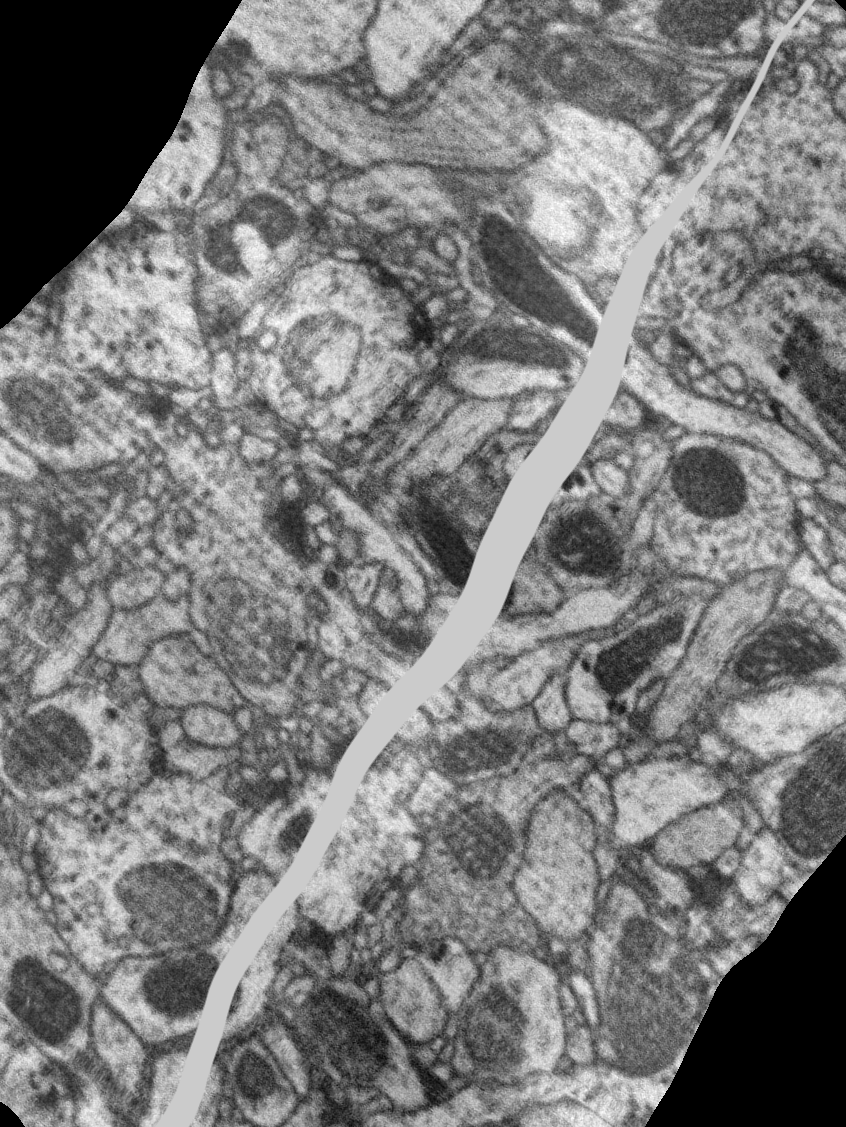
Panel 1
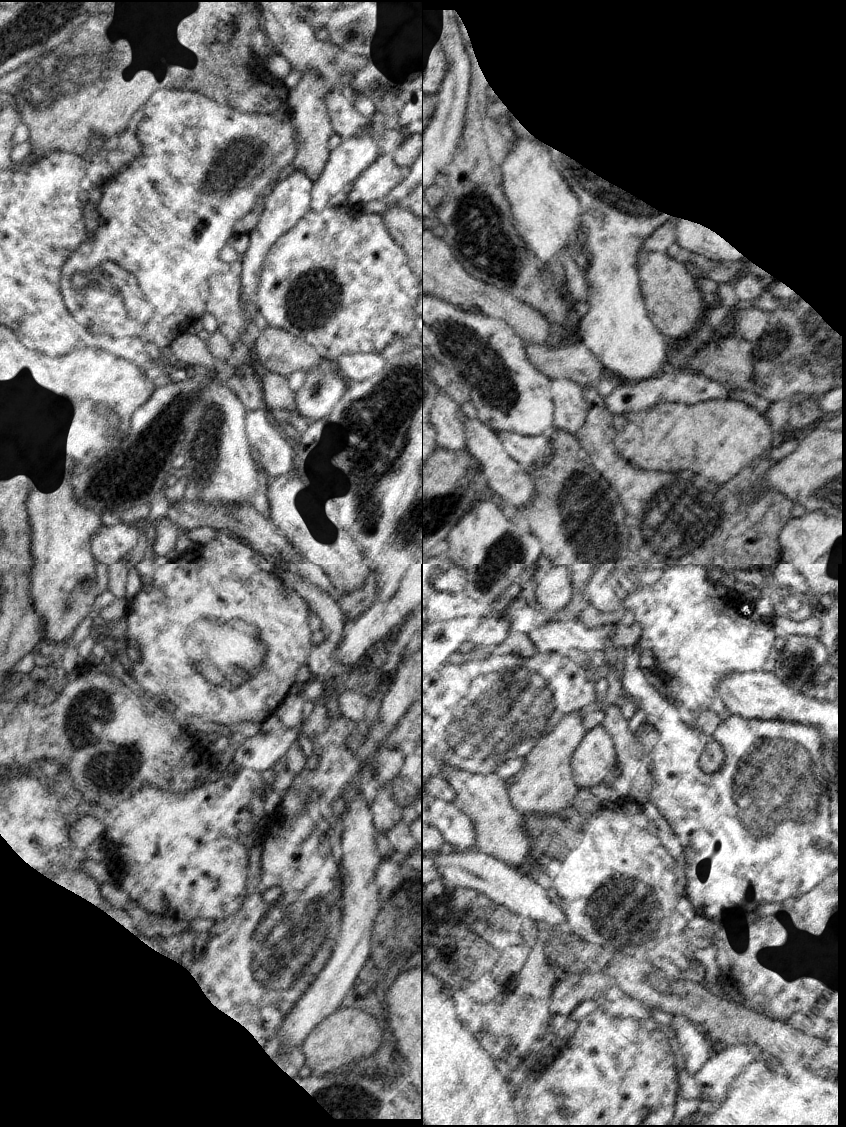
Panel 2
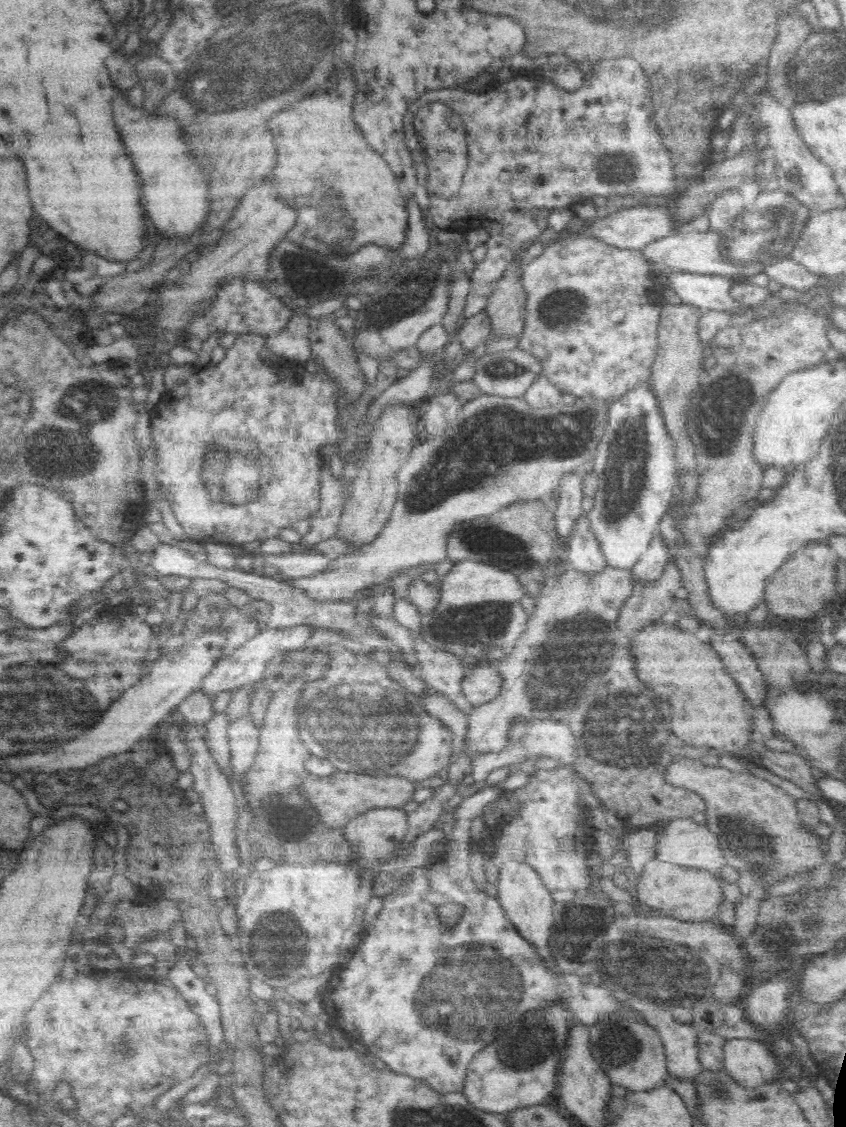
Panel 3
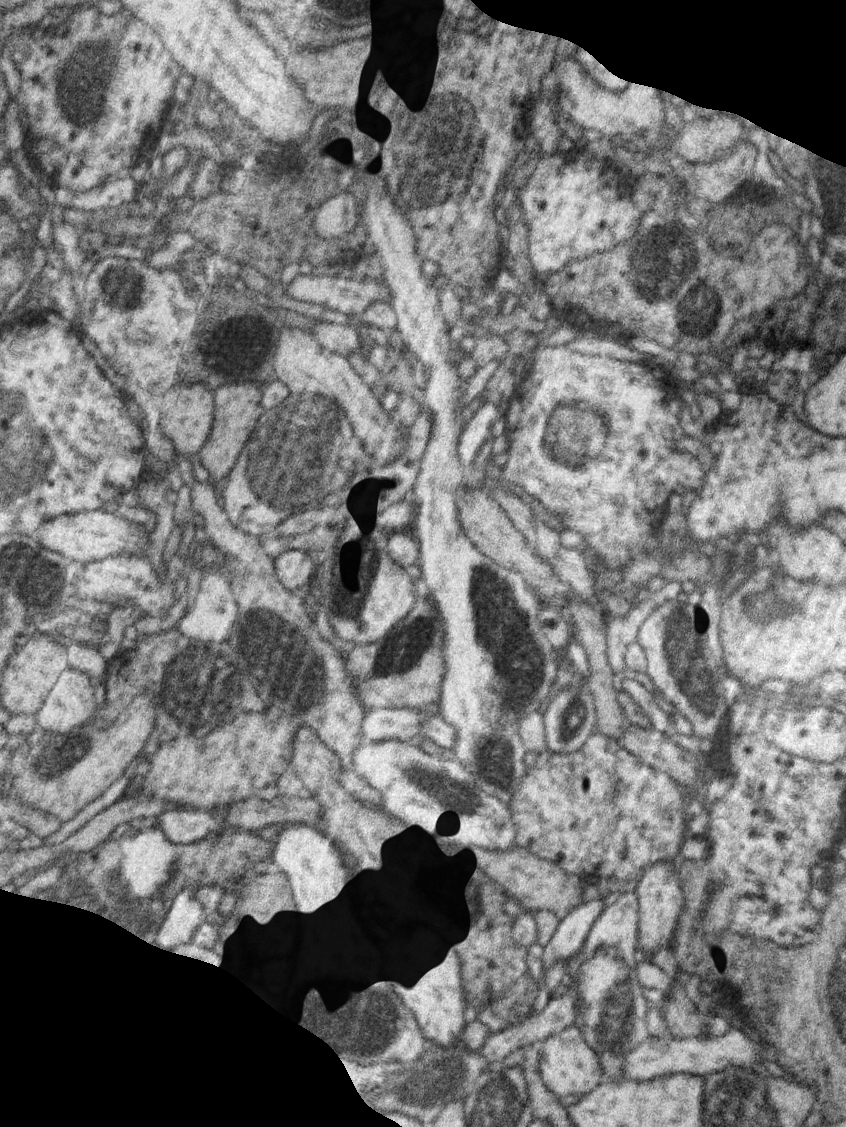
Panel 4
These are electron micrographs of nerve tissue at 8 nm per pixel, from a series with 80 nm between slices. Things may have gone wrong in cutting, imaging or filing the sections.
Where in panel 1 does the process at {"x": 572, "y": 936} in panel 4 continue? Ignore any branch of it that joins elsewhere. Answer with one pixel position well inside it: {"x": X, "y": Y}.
{"x": 814, "y": 537}

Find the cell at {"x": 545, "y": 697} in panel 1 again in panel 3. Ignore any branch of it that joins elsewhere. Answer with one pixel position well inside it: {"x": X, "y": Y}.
{"x": 584, "y": 553}

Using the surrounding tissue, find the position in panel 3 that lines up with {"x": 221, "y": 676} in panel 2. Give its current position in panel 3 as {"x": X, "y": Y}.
{"x": 204, "y": 483}

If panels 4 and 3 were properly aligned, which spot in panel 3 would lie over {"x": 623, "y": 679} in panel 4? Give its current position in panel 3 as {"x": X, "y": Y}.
{"x": 457, "y": 335}

